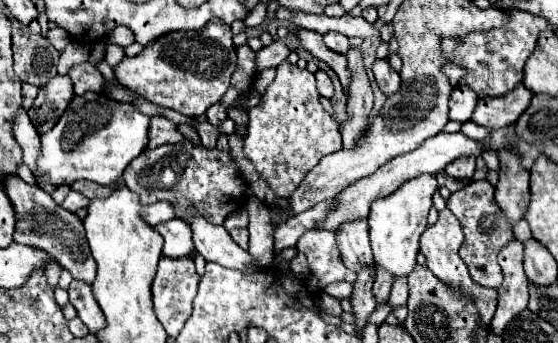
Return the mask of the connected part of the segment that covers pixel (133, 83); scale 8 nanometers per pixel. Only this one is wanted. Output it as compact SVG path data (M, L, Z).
M213 19L213 23L207 23L201 31L173 31L169 35L163 35L161 39L155 39L153 43L145 45L145 49L139 55L135 55L135 57L125 55L113 71L121 85L133 89L147 101L161 105L161 107L169 107L187 117L199 117L199 115L205 115L205 111L211 105L219 103L231 85L229 81L231 81L231 75L233 75L235 63L237 63L237 55L235 55L231 37L233 35L231 35L229 25L217 23L217 19Z

